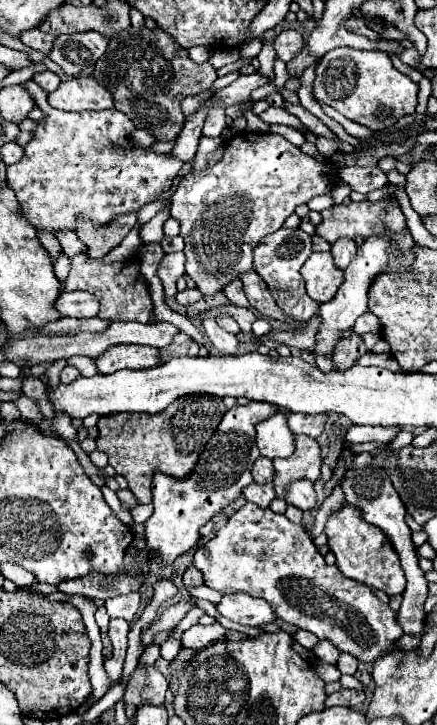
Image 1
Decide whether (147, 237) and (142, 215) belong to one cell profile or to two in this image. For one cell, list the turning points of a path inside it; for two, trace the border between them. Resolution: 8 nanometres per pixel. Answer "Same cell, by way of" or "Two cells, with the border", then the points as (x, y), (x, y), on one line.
Two cells, with the border (140, 229), (146, 223), (151, 221), (151, 219), (154, 218), (157, 215), (157, 213), (164, 207), (170, 207)

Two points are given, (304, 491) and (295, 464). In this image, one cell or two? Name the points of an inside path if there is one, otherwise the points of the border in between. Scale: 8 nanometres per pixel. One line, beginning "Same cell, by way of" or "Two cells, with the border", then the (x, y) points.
Two cells, with the border (285, 499), (285, 494), (287, 494), (287, 490), (288, 487), (291, 485), (291, 482), (299, 480), (308, 480), (313, 482)

